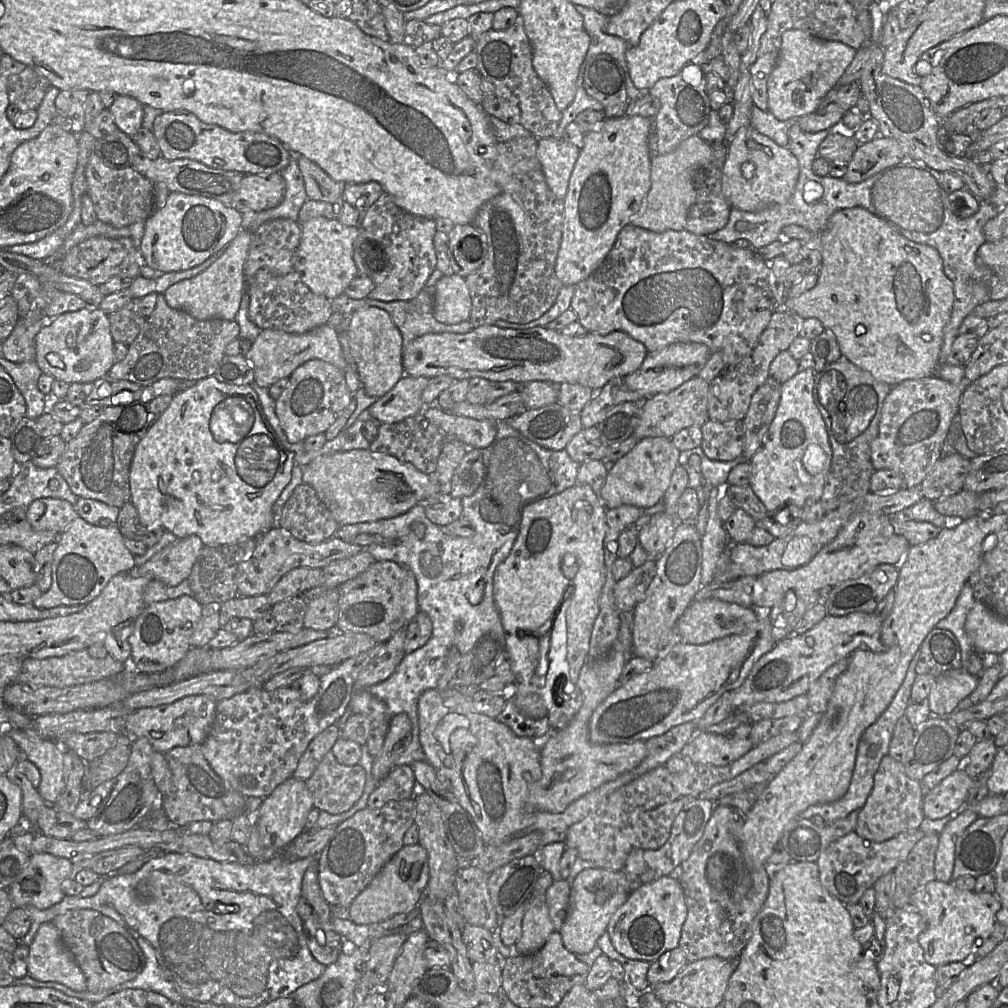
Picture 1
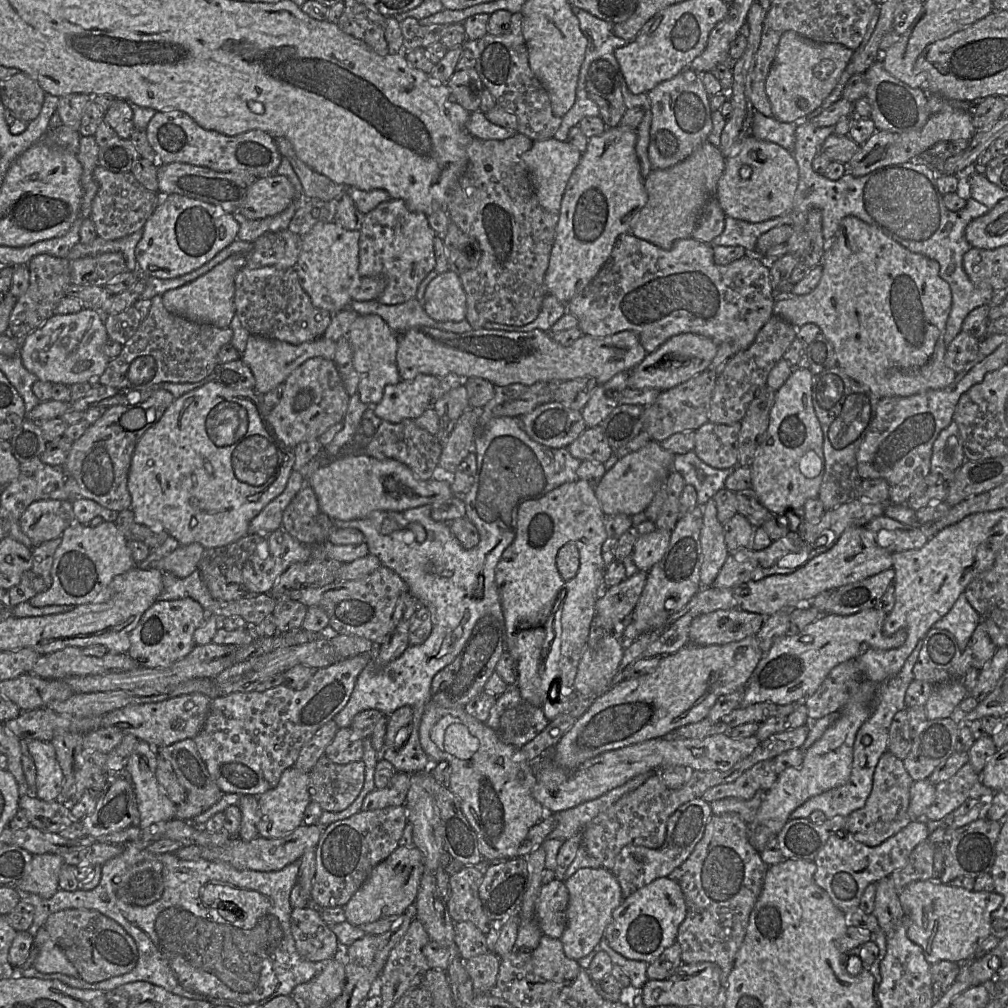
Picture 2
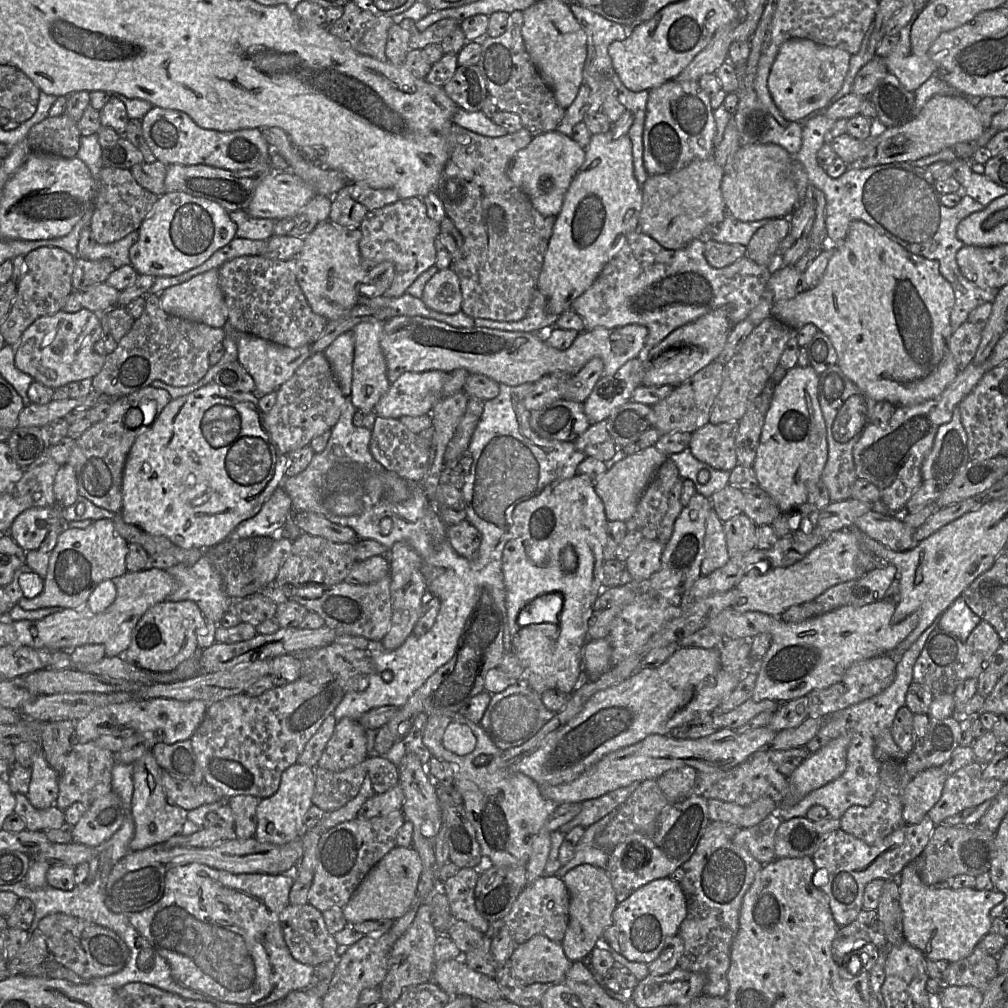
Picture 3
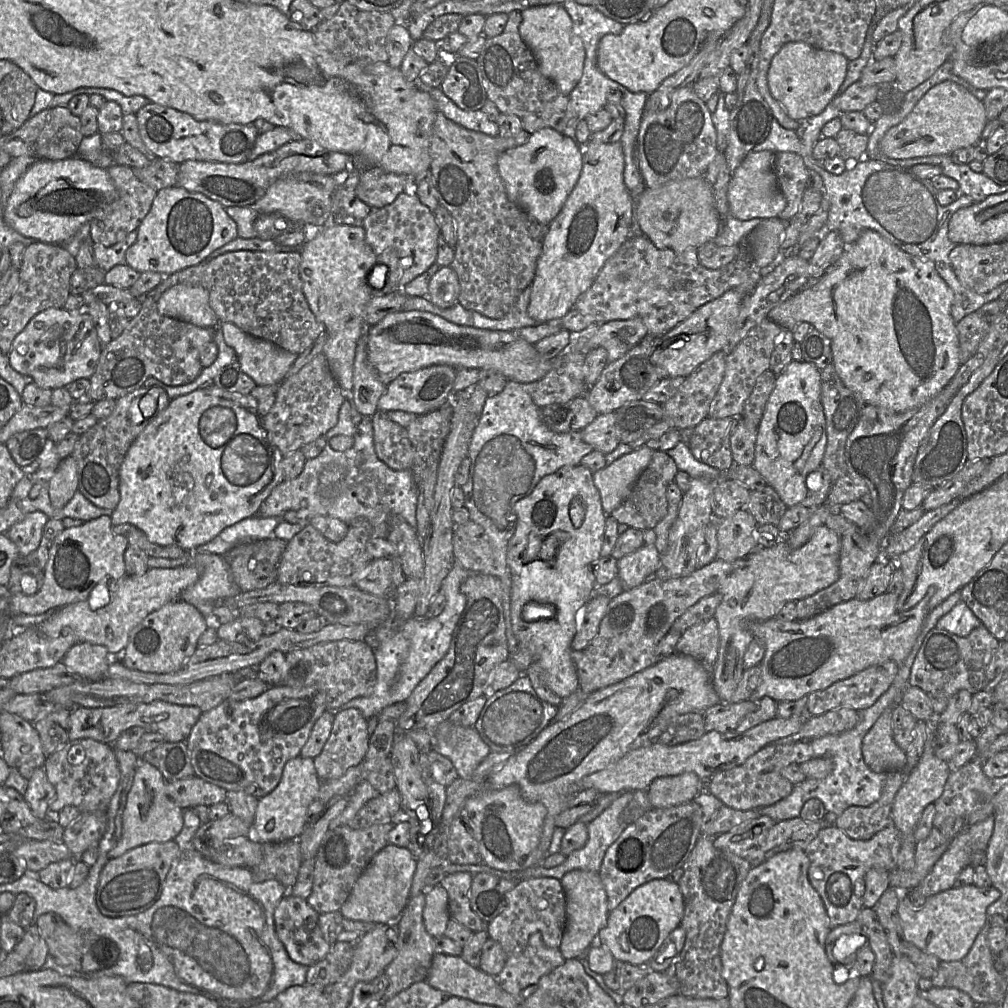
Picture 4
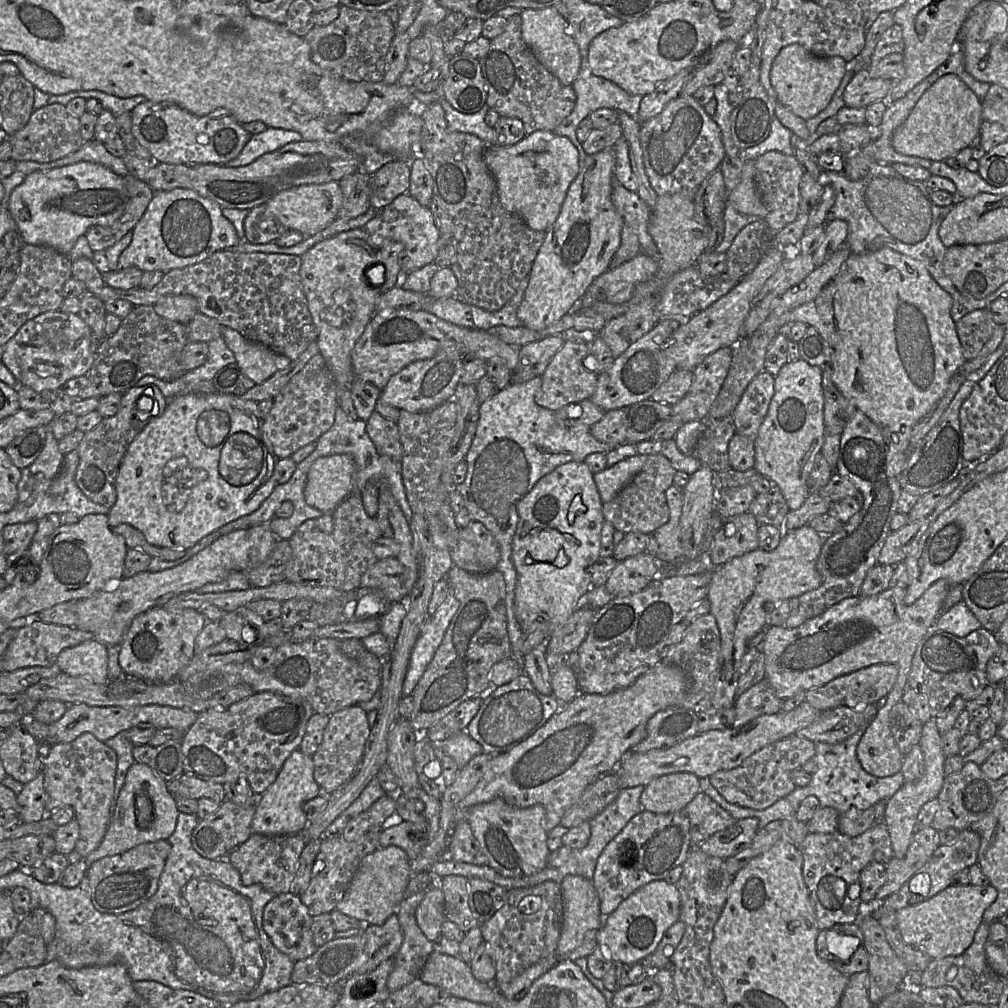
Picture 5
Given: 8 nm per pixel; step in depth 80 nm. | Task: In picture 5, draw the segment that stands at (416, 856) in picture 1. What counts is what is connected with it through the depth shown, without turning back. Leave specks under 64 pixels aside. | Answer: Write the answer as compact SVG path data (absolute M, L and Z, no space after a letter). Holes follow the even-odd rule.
M394 845L378 848L359 863L348 889L336 909L359 920L364 925L381 925L405 898L405 890L412 875L411 860L406 852Z

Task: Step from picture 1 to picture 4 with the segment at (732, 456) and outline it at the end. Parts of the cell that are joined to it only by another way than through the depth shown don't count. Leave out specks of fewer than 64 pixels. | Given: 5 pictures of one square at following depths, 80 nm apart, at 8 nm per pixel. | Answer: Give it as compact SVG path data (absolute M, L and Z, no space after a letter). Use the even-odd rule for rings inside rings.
M707 417L692 432L689 447L694 457L721 472L734 466L730 438L739 417L713 419Z

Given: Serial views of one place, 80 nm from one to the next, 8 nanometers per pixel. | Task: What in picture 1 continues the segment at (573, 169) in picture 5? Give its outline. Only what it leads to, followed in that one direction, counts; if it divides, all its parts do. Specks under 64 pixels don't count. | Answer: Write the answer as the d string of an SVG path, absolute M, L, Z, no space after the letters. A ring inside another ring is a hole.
M543 138L538 140L537 158L545 181L556 198L564 200L569 180L580 151L563 139Z

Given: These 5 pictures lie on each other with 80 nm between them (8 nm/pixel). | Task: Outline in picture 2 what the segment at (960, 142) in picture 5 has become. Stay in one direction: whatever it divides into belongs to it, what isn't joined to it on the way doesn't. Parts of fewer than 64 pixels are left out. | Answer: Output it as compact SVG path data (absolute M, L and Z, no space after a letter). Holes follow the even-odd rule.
M956 109L954 111L931 114L926 124L919 130L909 132L889 132L876 130L875 133L860 146L851 158L848 173L855 177L862 177L878 169L904 164L916 160L921 154L942 141L968 140L970 141L977 130L972 124L972 115L968 111Z

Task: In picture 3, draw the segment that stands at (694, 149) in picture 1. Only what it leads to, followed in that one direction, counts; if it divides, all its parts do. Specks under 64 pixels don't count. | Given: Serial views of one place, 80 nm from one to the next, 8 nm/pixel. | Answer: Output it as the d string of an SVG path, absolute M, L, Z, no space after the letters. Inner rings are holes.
M713 157L694 160L674 173L648 176L641 187L638 230L669 250L684 248L692 240L703 237L708 230L718 227L726 215L720 188L723 176L723 168Z

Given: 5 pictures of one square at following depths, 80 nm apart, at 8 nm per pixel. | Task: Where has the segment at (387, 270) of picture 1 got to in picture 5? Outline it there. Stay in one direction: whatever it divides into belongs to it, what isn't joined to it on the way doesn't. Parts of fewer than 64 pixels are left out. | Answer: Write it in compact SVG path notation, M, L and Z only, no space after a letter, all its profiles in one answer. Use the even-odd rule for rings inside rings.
M408 193L399 195L379 213L366 223L364 229L376 248L386 242L397 241L404 245L400 254L401 269L407 275L435 261L438 255L438 241L441 236L429 207L421 205Z

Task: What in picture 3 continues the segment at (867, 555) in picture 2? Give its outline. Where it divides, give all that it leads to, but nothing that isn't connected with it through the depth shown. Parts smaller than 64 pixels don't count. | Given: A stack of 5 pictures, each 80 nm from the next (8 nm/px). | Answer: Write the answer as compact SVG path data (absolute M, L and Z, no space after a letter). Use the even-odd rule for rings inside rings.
M835 531L793 565L777 568L766 566L764 573L759 573L756 569L750 570L735 587L731 609L739 613L755 611L779 617L789 607L803 605L830 587L857 581L880 563L880 560L860 545L853 532Z

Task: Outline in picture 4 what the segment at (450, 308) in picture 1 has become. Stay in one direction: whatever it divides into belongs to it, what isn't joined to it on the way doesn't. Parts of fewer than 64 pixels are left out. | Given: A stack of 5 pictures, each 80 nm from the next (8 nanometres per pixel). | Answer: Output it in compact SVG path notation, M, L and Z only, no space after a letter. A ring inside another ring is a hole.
M451 266L440 267L428 285L427 299L434 305L446 309L459 303L460 282Z

